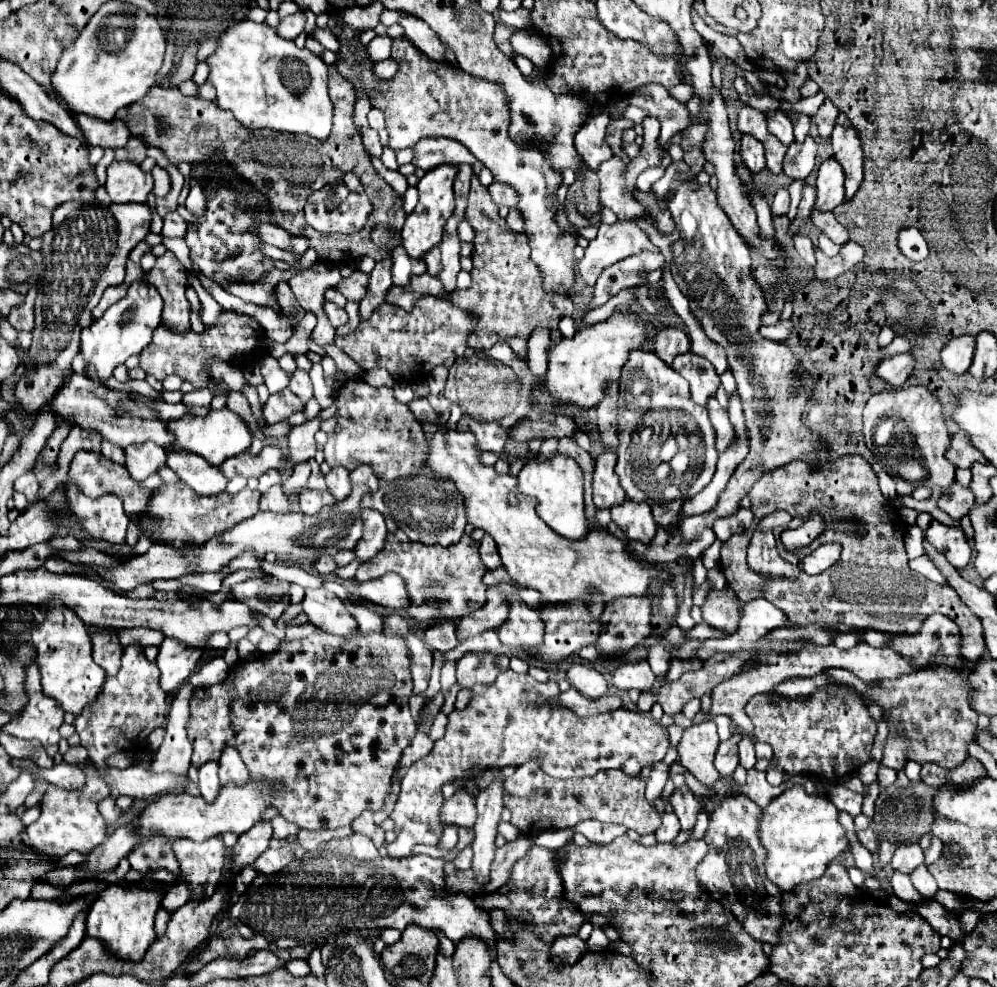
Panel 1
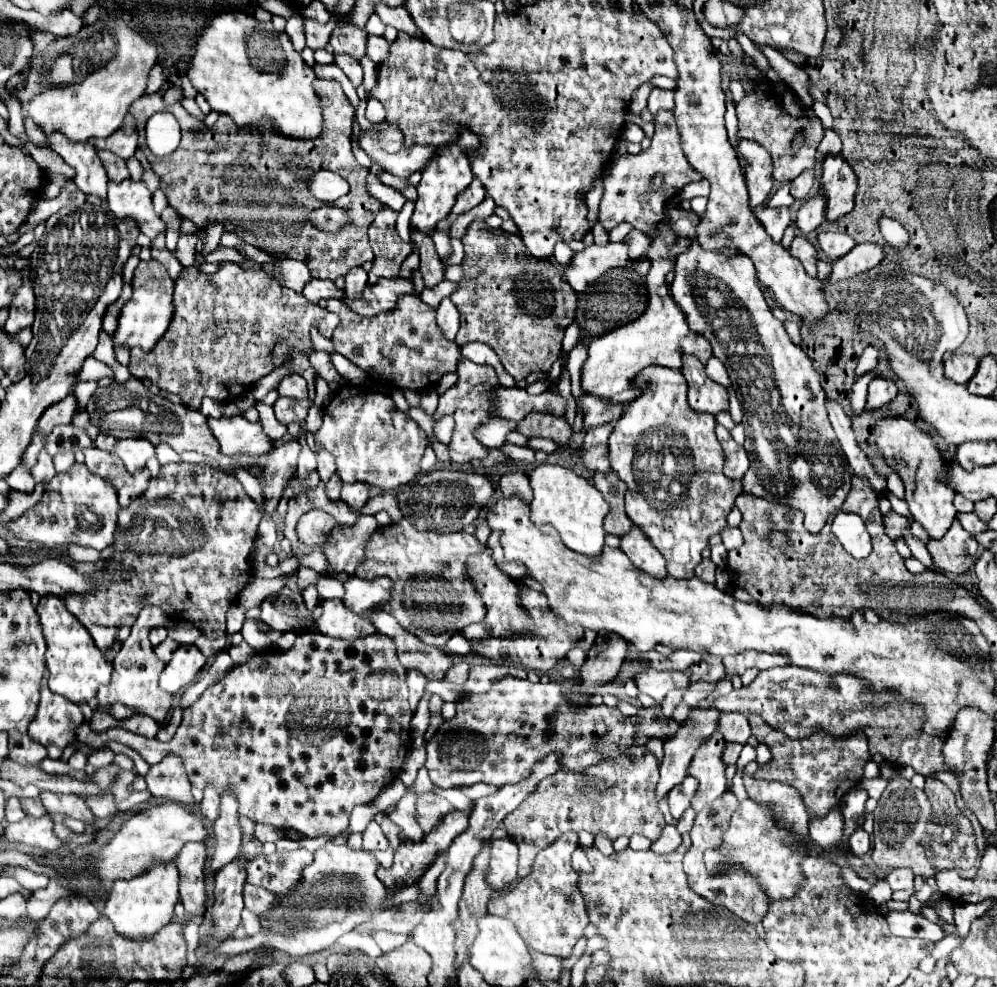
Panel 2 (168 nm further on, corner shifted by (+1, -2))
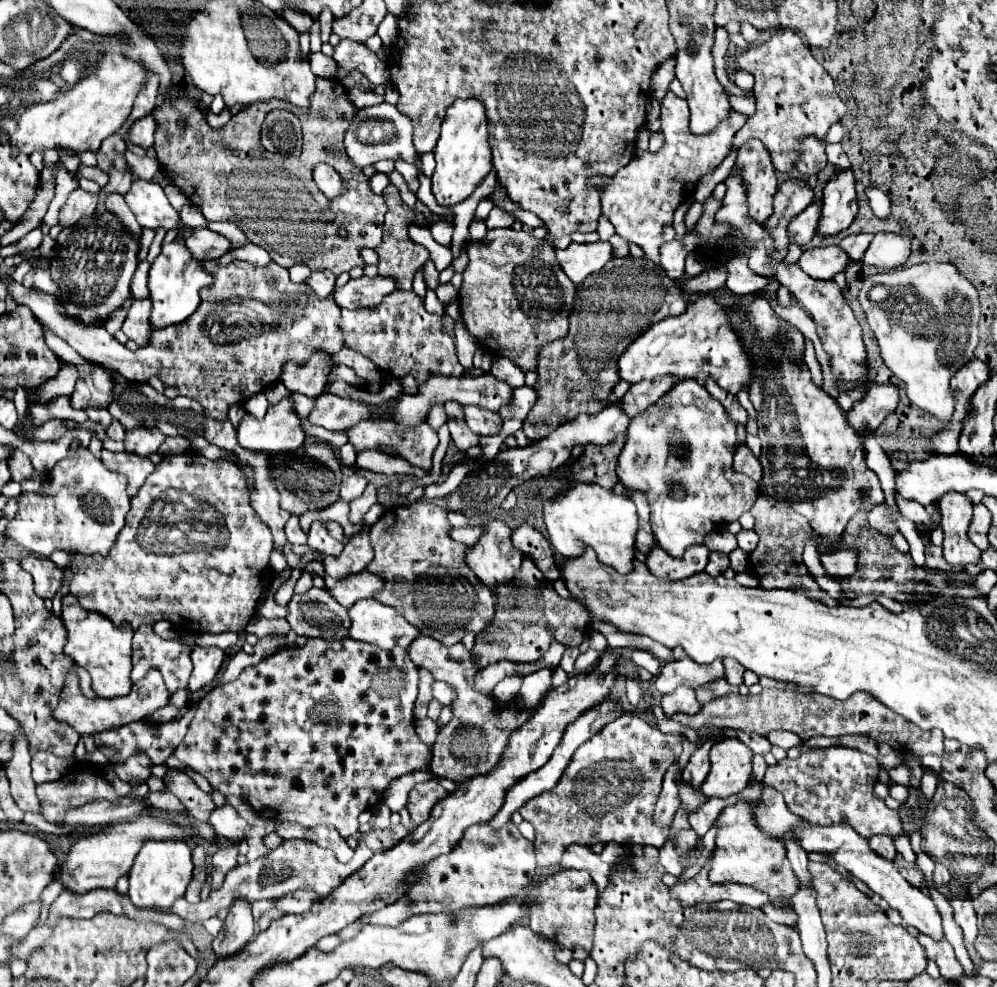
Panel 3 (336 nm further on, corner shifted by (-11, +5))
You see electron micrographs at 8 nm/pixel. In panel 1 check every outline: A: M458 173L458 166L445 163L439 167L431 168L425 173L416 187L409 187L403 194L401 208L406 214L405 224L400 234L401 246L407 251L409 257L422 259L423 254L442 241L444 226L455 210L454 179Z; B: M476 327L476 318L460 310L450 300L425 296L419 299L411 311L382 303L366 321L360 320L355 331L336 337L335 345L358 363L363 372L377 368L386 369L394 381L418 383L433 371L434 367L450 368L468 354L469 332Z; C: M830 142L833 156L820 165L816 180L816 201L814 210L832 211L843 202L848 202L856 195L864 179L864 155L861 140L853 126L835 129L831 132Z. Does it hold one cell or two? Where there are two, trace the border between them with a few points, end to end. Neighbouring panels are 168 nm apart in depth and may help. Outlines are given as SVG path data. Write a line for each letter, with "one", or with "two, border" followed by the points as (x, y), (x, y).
A: two, border (416, 187), (416, 205), (406, 215)
B: one
C: two, border (831, 158), (840, 166), (844, 175), (845, 201)

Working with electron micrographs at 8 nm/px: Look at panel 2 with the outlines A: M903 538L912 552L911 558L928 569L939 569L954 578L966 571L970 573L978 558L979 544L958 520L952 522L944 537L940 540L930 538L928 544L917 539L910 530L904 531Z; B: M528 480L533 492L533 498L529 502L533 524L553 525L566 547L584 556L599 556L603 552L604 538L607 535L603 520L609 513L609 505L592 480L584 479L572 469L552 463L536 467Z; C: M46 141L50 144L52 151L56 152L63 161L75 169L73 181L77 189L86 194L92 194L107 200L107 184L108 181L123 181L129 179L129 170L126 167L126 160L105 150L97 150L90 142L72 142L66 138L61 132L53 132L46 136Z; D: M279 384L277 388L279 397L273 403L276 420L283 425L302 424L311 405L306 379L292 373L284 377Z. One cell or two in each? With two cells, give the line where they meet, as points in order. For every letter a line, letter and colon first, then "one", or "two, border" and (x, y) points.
A: two, border (927, 544), (926, 548), (937, 568)
B: one
C: two, border (97, 150), (97, 156), (109, 179)
D: two, border (279, 396), (288, 396), (292, 399), (309, 398)

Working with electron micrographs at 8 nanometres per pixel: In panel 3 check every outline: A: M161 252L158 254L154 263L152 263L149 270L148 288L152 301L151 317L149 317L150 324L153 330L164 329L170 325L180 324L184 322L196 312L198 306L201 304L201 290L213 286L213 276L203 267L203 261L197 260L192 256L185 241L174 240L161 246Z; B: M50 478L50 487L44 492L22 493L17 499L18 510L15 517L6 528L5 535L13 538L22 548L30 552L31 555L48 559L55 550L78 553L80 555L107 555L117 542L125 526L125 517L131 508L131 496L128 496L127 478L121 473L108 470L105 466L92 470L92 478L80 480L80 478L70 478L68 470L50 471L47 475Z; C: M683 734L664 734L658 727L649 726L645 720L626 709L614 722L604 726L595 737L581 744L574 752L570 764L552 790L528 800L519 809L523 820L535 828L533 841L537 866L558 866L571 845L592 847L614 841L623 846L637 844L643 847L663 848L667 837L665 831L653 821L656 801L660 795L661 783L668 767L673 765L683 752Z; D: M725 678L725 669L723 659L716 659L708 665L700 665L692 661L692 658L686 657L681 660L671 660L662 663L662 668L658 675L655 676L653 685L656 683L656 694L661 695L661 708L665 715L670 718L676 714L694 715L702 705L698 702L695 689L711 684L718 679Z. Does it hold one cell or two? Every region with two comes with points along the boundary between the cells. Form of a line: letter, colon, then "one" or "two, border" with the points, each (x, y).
A: one
B: one
C: one
D: two, border (694, 689), (679, 684), (670, 693), (662, 696)

